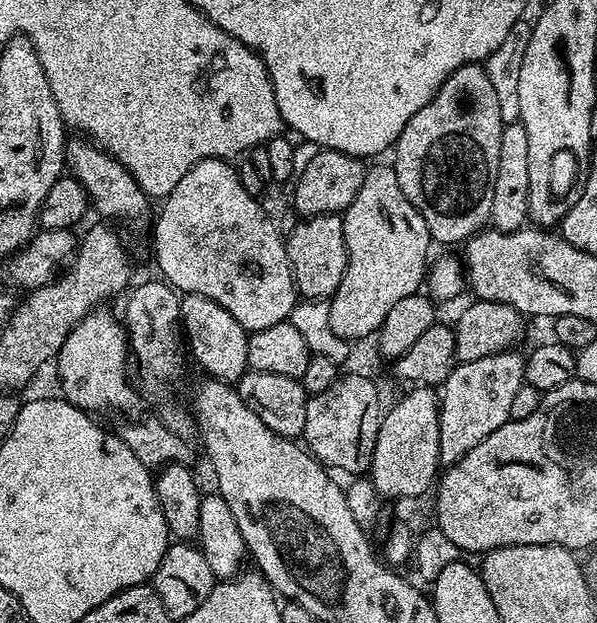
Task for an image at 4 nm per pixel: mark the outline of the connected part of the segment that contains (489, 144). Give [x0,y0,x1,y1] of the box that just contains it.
[394,62,504,245]

